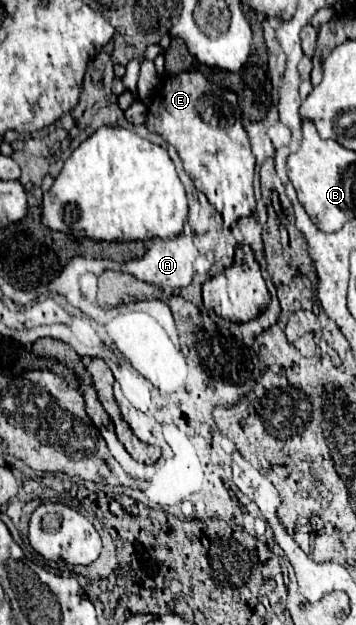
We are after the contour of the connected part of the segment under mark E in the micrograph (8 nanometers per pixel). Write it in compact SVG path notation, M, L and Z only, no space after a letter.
M188 70L162 82L154 106L160 136L178 150L196 190L202 192L228 222L250 216L256 208L252 190L254 154L250 152L248 134L242 126L236 94L210 82L198 70Z

